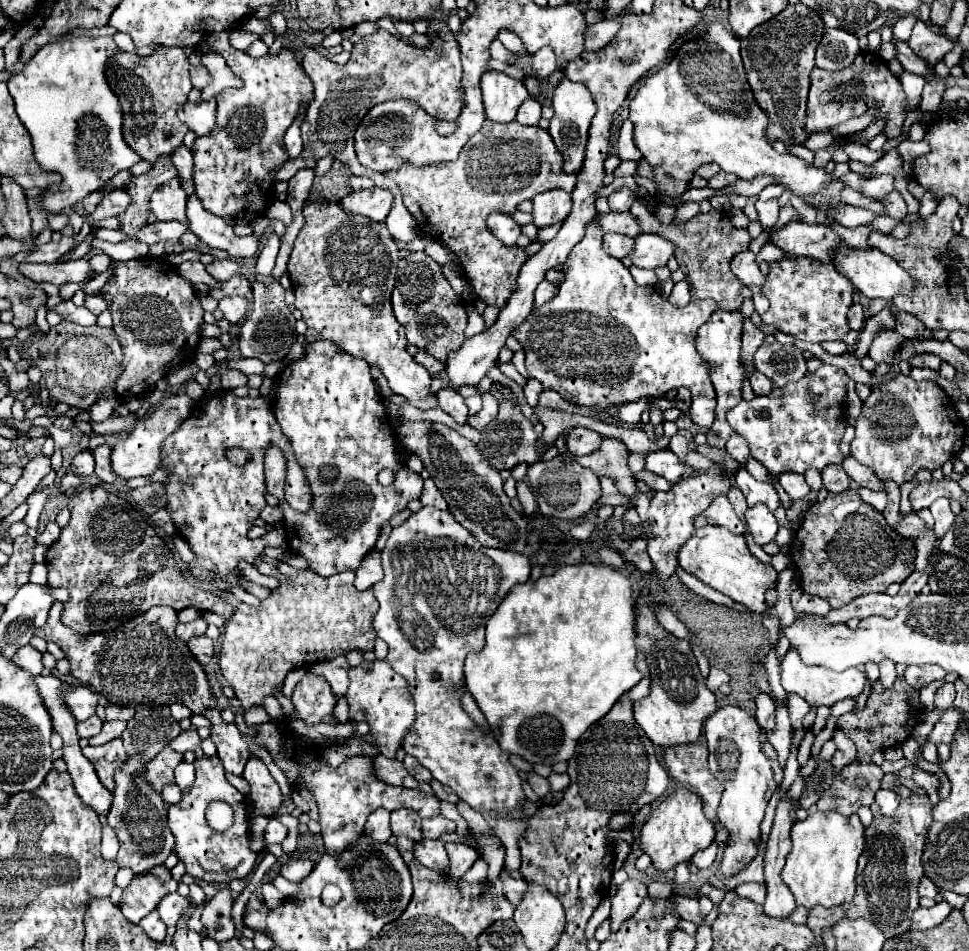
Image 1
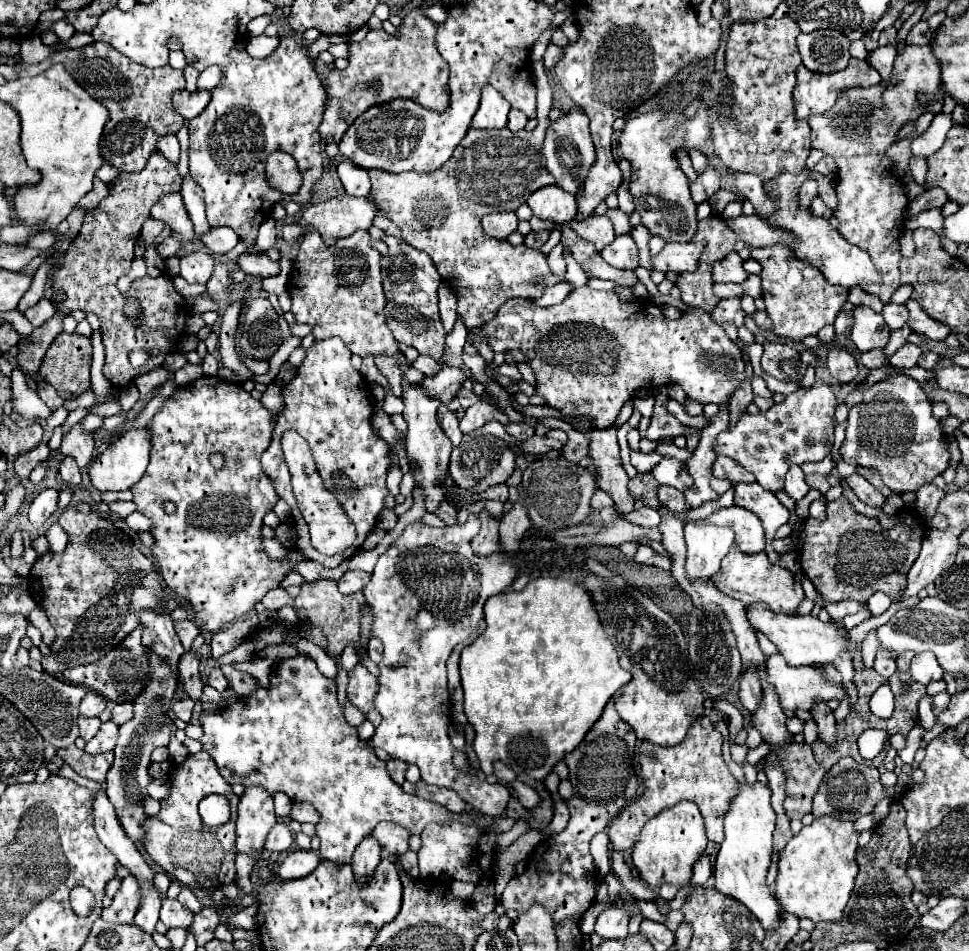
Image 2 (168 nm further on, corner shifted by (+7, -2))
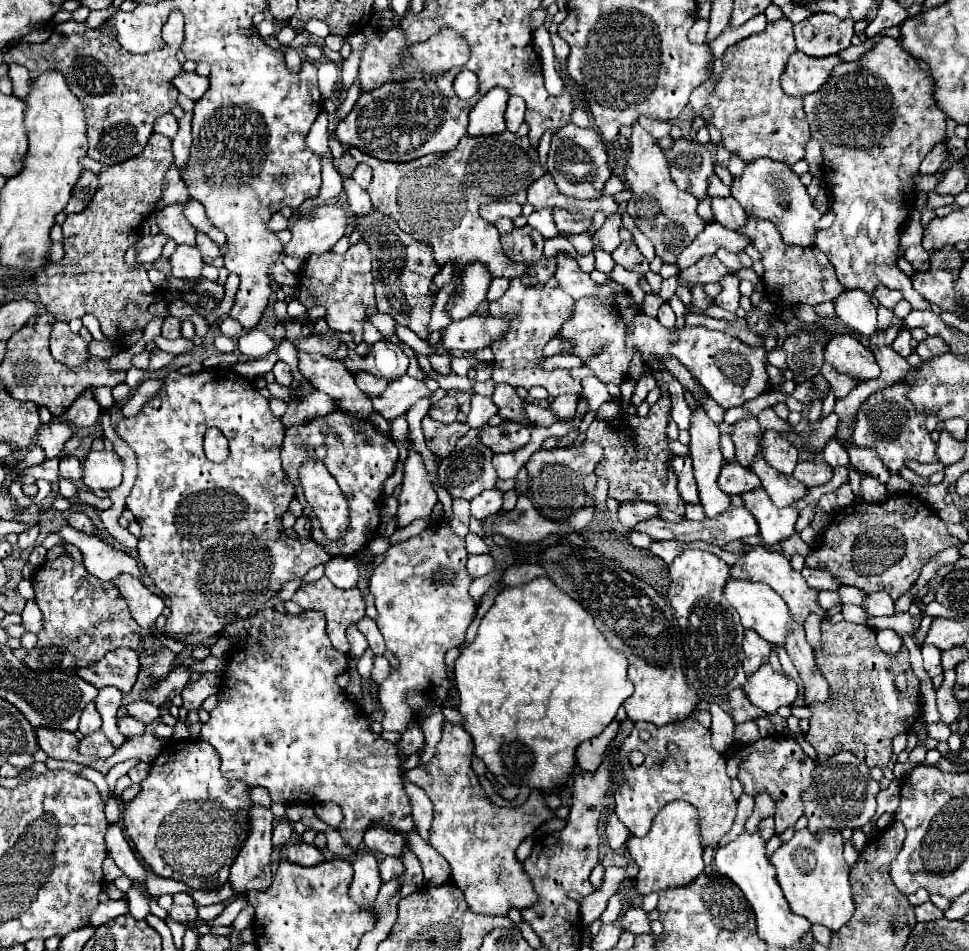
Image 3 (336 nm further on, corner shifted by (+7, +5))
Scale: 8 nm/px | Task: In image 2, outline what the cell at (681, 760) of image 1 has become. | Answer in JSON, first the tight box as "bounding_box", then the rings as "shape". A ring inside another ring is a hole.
{"bounding_box":[607,715,739,851],"shape":[[[707,715],[697,717],[689,727],[687,737],[673,747],[657,747],[655,743],[639,741],[639,761],[641,761],[639,777],[645,783],[645,791],[641,793],[641,797],[637,797],[629,807],[625,807],[613,819],[607,831],[613,847],[621,851],[631,849],[639,841],[639,833],[643,825],[651,817],[655,817],[667,807],[673,807],[679,801],[693,801],[705,819],[709,841],[721,843],[723,841],[723,817],[729,811],[727,807],[739,793],[737,781],[723,761],[721,745],[723,745],[723,735],[713,729],[713,723]],[[649,753],[655,753],[655,759],[647,757]]]}

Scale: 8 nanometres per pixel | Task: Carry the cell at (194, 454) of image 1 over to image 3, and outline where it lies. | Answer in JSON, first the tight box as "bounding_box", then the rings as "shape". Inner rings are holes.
{"bounding_box":[115,368,331,644],"shape":[[[207,368],[203,372],[197,374],[181,374],[181,372],[169,372],[165,378],[165,384],[161,388],[161,392],[149,400],[143,410],[133,416],[133,418],[121,418],[119,424],[115,426],[115,432],[119,434],[119,438],[123,438],[133,452],[137,454],[137,480],[135,486],[127,498],[127,508],[133,512],[135,520],[141,524],[143,528],[143,536],[137,544],[139,550],[139,562],[145,566],[145,572],[151,576],[153,584],[171,600],[171,614],[167,616],[167,626],[165,626],[165,634],[185,642],[185,644],[203,644],[207,638],[219,634],[227,624],[247,618],[251,614],[255,614],[257,610],[261,610],[271,598],[273,594],[281,588],[283,582],[297,578],[297,576],[305,576],[307,570],[315,568],[317,564],[329,562],[331,556],[323,552],[323,548],[313,542],[311,538],[287,538],[281,536],[283,526],[281,526],[281,516],[287,512],[289,502],[295,498],[295,490],[291,486],[291,482],[287,480],[287,474],[283,472],[281,466],[281,458],[279,458],[279,450],[283,444],[283,434],[285,434],[285,426],[281,422],[281,418],[277,418],[271,410],[269,410],[269,400],[263,398],[257,388],[243,378],[241,374],[237,374],[235,370],[223,370],[223,368]],[[209,428],[219,428],[223,432],[223,436],[229,440],[229,458],[223,464],[213,464],[205,458],[203,454],[203,434]]]}

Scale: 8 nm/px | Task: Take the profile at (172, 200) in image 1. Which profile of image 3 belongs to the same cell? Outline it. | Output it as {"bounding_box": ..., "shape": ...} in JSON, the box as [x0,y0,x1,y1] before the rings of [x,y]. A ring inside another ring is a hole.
{"bounding_box":[155,204,197,246],"shape":[[[169,204],[155,212],[155,220],[157,220],[157,226],[161,228],[161,232],[167,234],[169,238],[173,238],[177,244],[195,246],[197,232],[187,222],[183,210],[185,210],[185,204]]]}

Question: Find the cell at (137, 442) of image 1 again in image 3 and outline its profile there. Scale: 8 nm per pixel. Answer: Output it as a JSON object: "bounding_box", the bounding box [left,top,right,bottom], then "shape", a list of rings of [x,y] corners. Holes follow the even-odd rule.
{"bounding_box":[83,450,123,490],"shape":[[[115,450],[89,452],[83,464],[83,482],[89,490],[111,490],[121,484],[123,458]]]}

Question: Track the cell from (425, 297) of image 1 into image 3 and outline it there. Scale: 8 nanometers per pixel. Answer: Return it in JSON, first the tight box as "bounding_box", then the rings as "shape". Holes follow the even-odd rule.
{"bounding_box":[353,210,441,340],"shape":[[[373,210],[367,218],[357,218],[353,224],[361,230],[361,240],[369,244],[373,254],[377,310],[393,316],[397,324],[411,328],[421,340],[429,340],[429,318],[435,300],[429,286],[433,276],[441,270],[441,266],[433,260],[431,246],[405,234],[393,218],[381,214],[379,210]]]}

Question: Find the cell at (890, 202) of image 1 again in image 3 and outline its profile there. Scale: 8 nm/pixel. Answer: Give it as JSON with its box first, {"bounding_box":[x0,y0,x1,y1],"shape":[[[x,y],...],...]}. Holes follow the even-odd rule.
{"bounding_box":[803,38,945,310],"shape":[[[883,38],[879,44],[875,44],[875,48],[867,50],[863,54],[861,60],[857,62],[845,62],[845,64],[839,64],[833,74],[829,76],[827,84],[823,84],[821,90],[813,92],[813,94],[807,94],[803,96],[803,102],[805,102],[805,114],[807,114],[807,120],[809,120],[809,126],[811,126],[811,134],[815,140],[823,142],[821,148],[823,148],[823,164],[825,164],[825,170],[831,170],[831,172],[823,172],[825,176],[825,184],[833,196],[833,206],[831,210],[835,212],[835,222],[831,228],[827,230],[819,230],[817,236],[815,236],[815,246],[831,260],[831,264],[835,266],[835,272],[837,272],[837,278],[841,280],[841,284],[845,288],[859,288],[863,292],[867,292],[869,296],[875,292],[875,288],[879,284],[887,286],[887,288],[893,288],[893,290],[899,290],[903,294],[903,298],[913,306],[913,310],[931,310],[931,304],[917,292],[913,290],[911,286],[911,280],[899,270],[897,266],[897,250],[899,250],[899,236],[901,236],[901,230],[909,218],[909,212],[911,212],[911,204],[907,204],[907,200],[913,196],[913,176],[919,172],[919,164],[921,160],[925,158],[925,154],[937,144],[943,140],[945,136],[945,112],[937,106],[937,100],[935,100],[935,82],[933,82],[933,76],[931,76],[931,70],[929,66],[919,60],[919,58],[913,58],[899,40],[895,38]]]}

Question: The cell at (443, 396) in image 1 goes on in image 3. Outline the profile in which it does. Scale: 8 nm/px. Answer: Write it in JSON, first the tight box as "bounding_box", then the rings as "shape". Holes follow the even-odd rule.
{"bounding_box":[423,416,469,458],"shape":[[[431,416],[423,418],[423,434],[425,440],[429,440],[431,448],[443,458],[449,456],[455,448],[455,442],[469,430],[467,424],[463,422],[451,422],[451,424],[443,424]]]}

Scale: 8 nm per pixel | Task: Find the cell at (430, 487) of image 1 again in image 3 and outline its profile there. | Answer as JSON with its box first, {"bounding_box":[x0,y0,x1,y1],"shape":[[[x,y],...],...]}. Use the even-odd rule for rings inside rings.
{"bounding_box":[449,500,469,534],"shape":[[[453,500],[453,516],[449,524],[457,534],[467,532],[469,528],[469,502],[467,500]]]}

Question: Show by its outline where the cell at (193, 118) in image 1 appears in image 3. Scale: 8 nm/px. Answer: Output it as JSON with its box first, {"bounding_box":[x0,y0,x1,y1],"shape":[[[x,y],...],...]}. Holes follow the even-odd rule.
{"bounding_box":[173,72,209,102],"shape":[[[181,72],[179,76],[175,76],[173,80],[175,88],[185,94],[189,100],[197,102],[207,90],[209,90],[209,78],[205,76],[199,76],[199,74],[187,74],[187,72]]]}

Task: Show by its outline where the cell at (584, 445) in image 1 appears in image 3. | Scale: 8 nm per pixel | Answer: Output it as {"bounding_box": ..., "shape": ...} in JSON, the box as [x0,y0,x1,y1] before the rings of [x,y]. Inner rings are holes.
{"bounding_box":[481,422,531,452],"shape":[[[503,422],[497,428],[483,426],[481,440],[493,452],[513,452],[523,448],[531,440],[531,426],[523,426],[515,422]]]}

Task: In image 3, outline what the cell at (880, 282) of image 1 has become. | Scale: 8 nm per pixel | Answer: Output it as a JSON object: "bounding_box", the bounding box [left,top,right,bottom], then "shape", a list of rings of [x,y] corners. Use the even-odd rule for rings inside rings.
{"bounding_box":[731,158,821,248],"shape":[[[759,158],[747,164],[743,176],[733,180],[731,196],[745,208],[749,216],[773,222],[775,228],[781,232],[785,244],[795,244],[801,248],[813,246],[817,232],[815,224],[819,222],[821,212],[815,208],[811,196],[807,194],[807,188],[801,184],[799,176],[791,170],[789,164],[771,158]]]}

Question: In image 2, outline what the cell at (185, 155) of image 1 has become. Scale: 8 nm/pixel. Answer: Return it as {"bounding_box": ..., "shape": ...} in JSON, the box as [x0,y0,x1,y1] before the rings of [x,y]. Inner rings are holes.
{"bounding_box":[157,135,179,163],"shape":[[[165,135],[157,141],[157,149],[167,157],[171,159],[171,163],[177,163],[179,161],[179,139],[175,135]]]}

